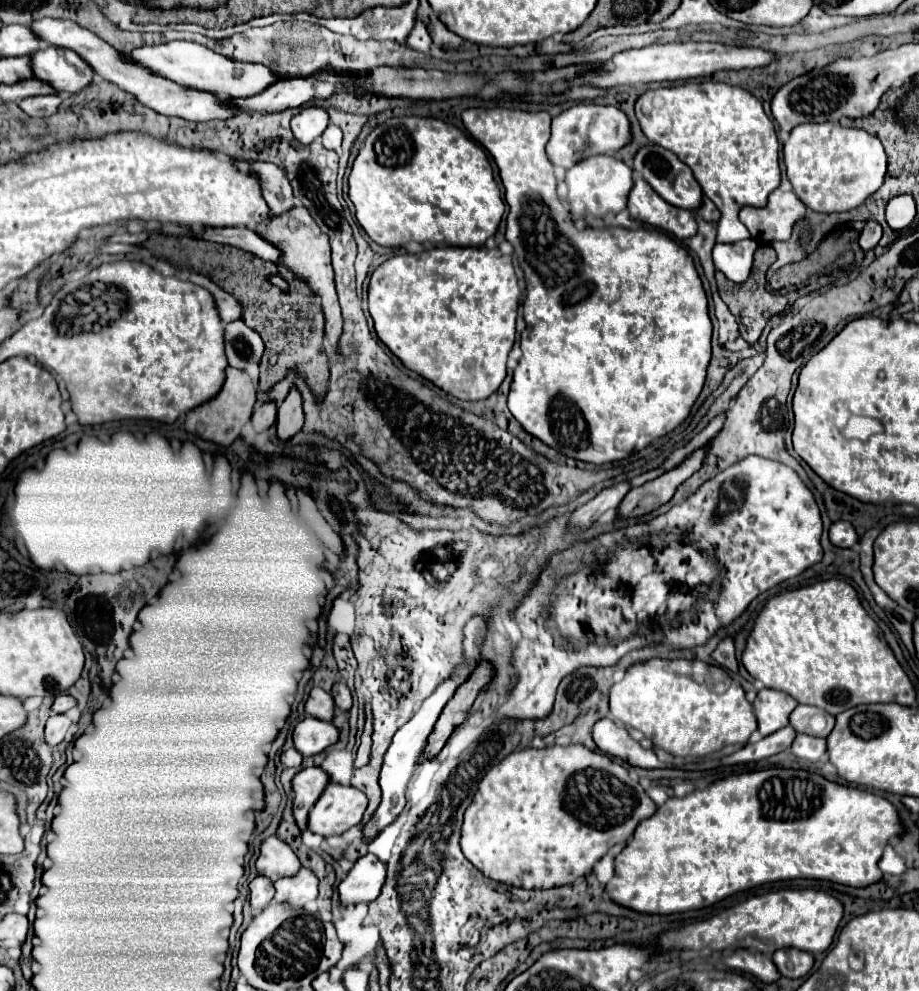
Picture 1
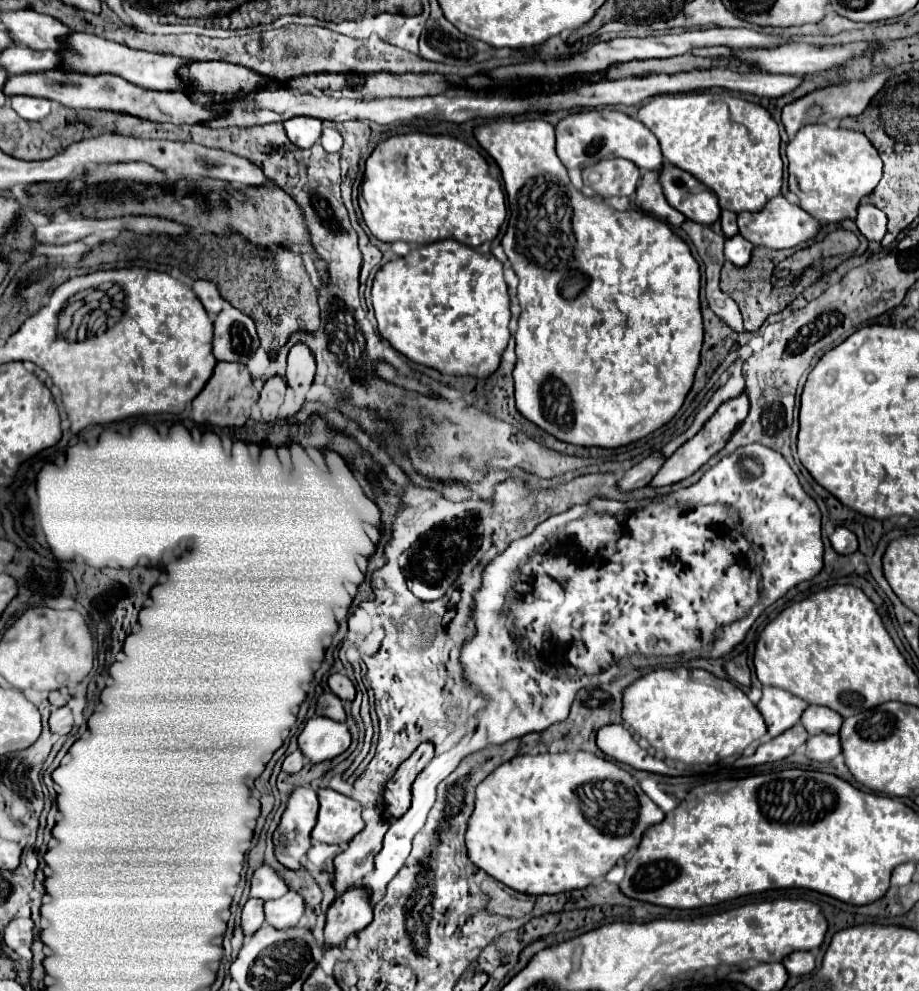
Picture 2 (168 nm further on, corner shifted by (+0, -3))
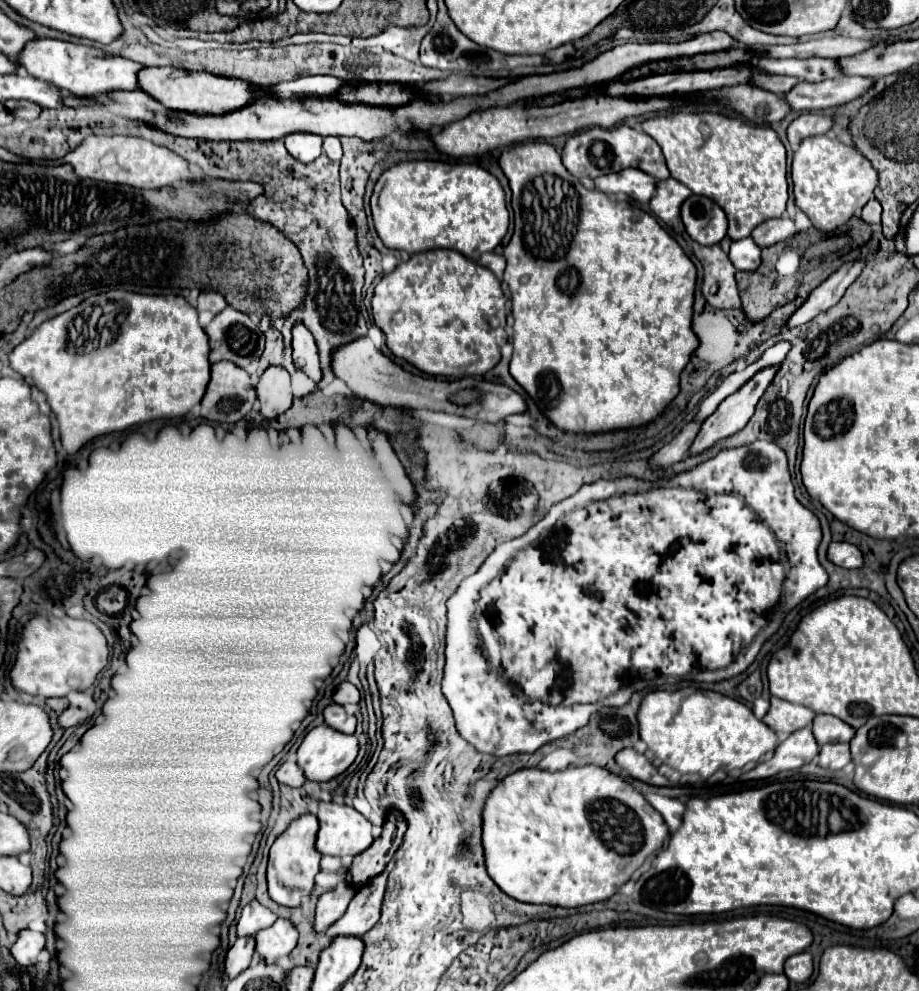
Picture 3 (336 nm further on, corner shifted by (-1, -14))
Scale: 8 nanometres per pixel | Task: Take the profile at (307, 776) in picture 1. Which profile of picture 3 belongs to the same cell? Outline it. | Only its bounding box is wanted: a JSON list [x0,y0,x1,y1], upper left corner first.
[268,814,320,906]

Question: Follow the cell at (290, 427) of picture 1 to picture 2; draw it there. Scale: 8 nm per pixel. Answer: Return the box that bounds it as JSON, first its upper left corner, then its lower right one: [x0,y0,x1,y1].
[287,343,315,405]

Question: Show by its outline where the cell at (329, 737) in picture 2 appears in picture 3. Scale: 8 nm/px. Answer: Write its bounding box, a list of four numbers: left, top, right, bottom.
[298,724,358,782]

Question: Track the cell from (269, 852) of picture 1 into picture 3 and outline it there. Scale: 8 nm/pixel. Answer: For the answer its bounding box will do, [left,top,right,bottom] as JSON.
[238,900,278,936]

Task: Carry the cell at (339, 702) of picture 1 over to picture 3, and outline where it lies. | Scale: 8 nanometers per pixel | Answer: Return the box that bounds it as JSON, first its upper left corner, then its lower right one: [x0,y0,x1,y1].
[332,682,360,704]

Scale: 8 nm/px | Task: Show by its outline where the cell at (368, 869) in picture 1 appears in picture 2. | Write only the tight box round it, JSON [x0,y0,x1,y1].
[325,887,373,947]

